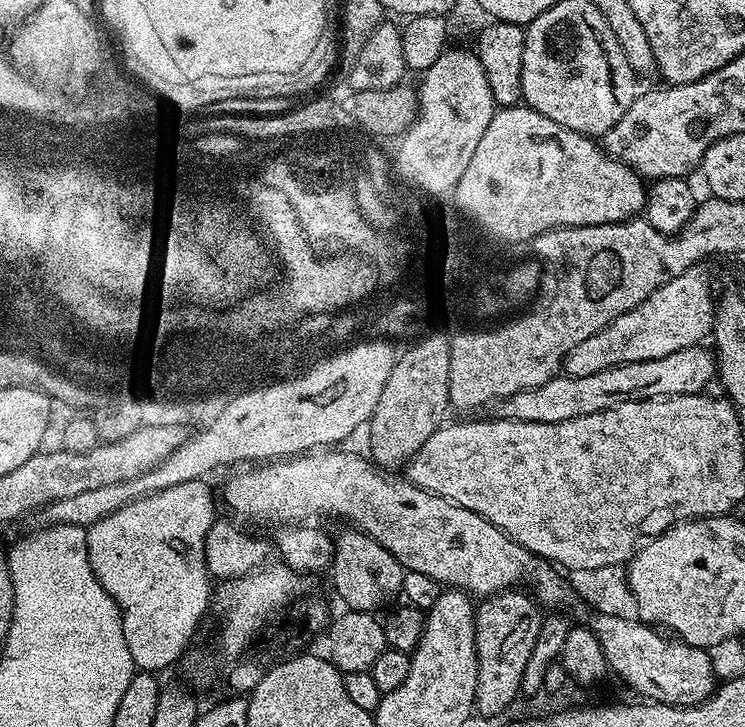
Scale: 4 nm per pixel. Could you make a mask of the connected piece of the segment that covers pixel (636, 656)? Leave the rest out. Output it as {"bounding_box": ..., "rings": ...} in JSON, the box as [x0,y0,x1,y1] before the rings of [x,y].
{"bounding_box":[590,614,718,706],"rings":[[[599,614],[593,615],[592,617],[594,618],[592,621],[590,621],[590,627],[593,634],[595,634],[598,638],[598,642],[602,646],[602,650],[606,654],[606,662],[608,663],[609,669],[611,669],[613,673],[617,672],[617,674],[620,675],[621,678],[624,679],[625,682],[628,683],[634,691],[641,692],[641,694],[644,695],[641,697],[647,698],[649,701],[658,704],[679,704],[681,706],[687,706],[689,704],[703,704],[704,701],[712,695],[714,689],[717,687],[718,679],[714,670],[712,669],[709,653],[705,651],[705,649],[695,648],[694,646],[685,644],[676,638],[671,638],[672,640],[667,640],[666,637],[659,636],[659,634],[664,634],[661,634],[659,631],[657,631],[655,627],[649,626],[647,623],[641,622],[639,619],[636,618],[632,620],[624,620],[622,617],[603,616]]]}

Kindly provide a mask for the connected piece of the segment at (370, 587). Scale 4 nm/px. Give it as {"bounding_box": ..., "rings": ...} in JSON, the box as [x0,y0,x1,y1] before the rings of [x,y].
{"bounding_box":[330,528,405,613],"rings":[[[353,528],[347,531],[333,543],[330,575],[334,588],[349,611],[375,613],[378,608],[388,603],[391,605],[392,600],[399,597],[405,569],[376,540]]]}

